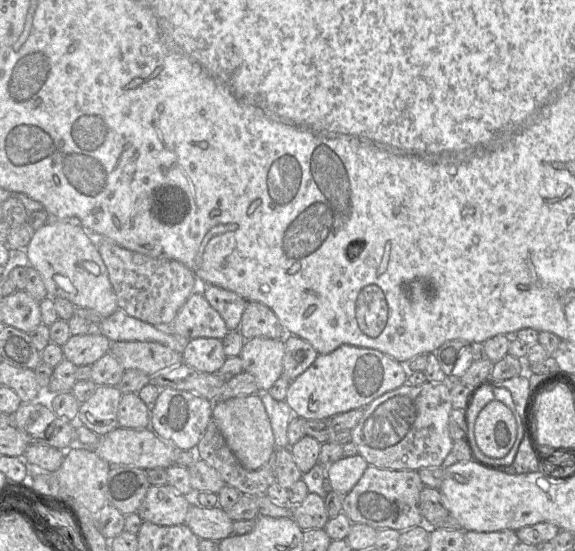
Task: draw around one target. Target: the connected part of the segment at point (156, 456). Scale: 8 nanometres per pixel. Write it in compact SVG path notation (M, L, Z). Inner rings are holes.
M117 427L101 436L96 453L111 465L129 465L144 470L167 469L174 465L177 449L150 427Z

